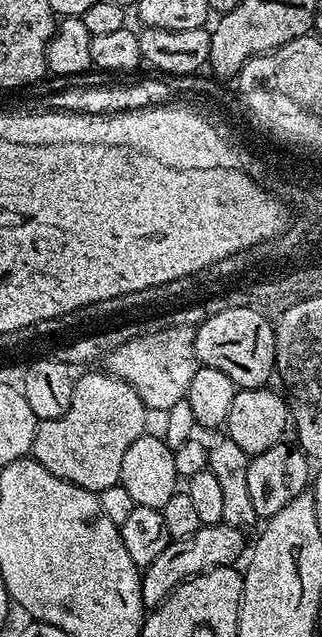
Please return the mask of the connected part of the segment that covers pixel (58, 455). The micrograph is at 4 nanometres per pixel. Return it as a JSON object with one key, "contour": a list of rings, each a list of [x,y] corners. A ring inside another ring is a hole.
{"contour":[[[95,370],[82,371],[76,377],[67,414],[38,423],[31,456],[51,474],[99,493],[107,490],[107,486],[121,483],[123,454],[127,454],[127,446],[131,446],[135,438],[146,435],[147,409],[125,380],[105,370],[91,371]]]}

